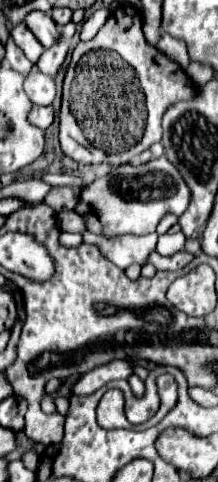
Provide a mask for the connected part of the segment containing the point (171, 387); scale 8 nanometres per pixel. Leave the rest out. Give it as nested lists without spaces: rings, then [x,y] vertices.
[[[169,373],[161,375],[157,379],[157,387],[159,387],[159,397],[161,397],[161,407],[159,407],[157,415],[151,417],[153,425],[157,425],[177,403],[177,381],[173,375],[169,375]]]

